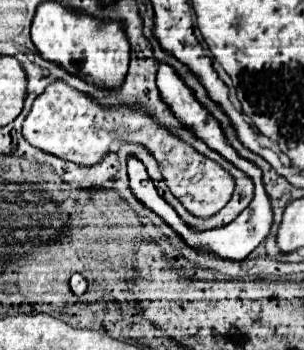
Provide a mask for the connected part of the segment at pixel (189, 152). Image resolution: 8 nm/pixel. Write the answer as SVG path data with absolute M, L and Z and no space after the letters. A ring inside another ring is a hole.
M63 80L51 82L43 94L39 94L23 122L23 136L35 148L55 154L63 160L77 164L97 164L105 152L119 148L119 142L139 142L143 144L159 162L161 174L169 190L179 198L179 202L195 216L207 218L219 212L235 190L235 178L219 166L215 160L199 154L193 146L171 134L165 126L155 122L153 114L147 114L143 106L119 104L107 108L99 104L85 92L71 88Z

